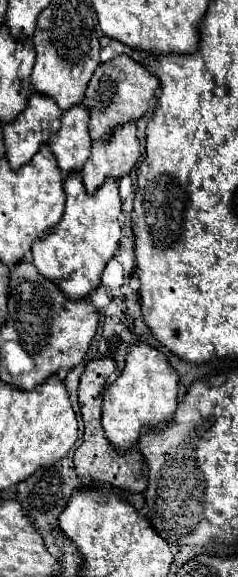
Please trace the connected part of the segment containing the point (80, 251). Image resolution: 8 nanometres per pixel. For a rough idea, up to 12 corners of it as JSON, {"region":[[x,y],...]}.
{"region":[[66,176],[66,210],[32,244],[38,272],[86,298],[116,254],[116,180],[88,194]]}

